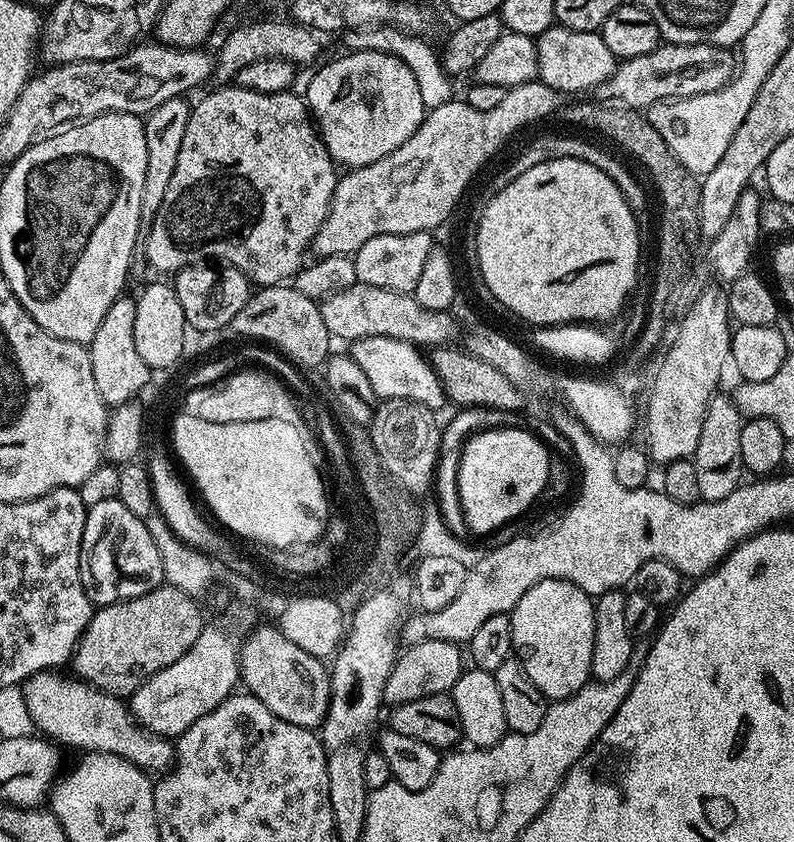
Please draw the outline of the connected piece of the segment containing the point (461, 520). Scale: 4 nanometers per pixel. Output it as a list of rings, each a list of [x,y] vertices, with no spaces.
[[[460,408],[457,416],[449,424],[443,425],[440,433],[440,449],[438,450],[438,462],[434,470],[432,479],[431,495],[436,496],[436,508],[440,511],[440,520],[444,523],[444,528],[456,540],[469,539],[468,523],[466,514],[462,510],[462,498],[458,494],[458,466],[462,462],[462,449],[464,443],[475,436],[477,432],[485,432],[488,428],[522,428],[538,438],[549,453],[556,458],[568,458],[572,456],[570,442],[559,432],[551,419],[531,420],[520,412],[503,412],[497,408]]]

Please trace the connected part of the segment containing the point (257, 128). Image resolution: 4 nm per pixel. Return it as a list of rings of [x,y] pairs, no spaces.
[[[239,86],[216,87],[220,88],[206,93],[200,101],[192,104],[192,113],[186,122],[186,134],[182,137],[182,150],[178,150],[178,166],[174,166],[174,174],[170,177],[170,186],[167,187],[166,194],[162,198],[162,206],[158,206],[158,214],[154,214],[151,224],[147,225],[146,235],[142,240],[142,254],[144,250],[150,267],[157,268],[160,272],[169,272],[169,274],[180,272],[188,264],[219,262],[229,268],[238,269],[256,286],[291,281],[304,267],[306,263],[304,255],[309,255],[312,239],[318,234],[326,218],[338,179],[338,165],[326,150],[321,133],[310,115],[310,109],[303,95],[295,96],[295,91],[292,90],[266,94],[258,90],[246,90]]]

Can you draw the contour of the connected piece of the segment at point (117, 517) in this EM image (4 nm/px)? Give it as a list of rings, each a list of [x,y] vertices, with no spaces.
[[[117,499],[98,502],[98,506],[88,509],[86,526],[82,530],[80,573],[82,586],[96,606],[150,594],[150,590],[166,580],[162,554],[158,554],[150,530],[146,530],[141,517],[130,514]]]

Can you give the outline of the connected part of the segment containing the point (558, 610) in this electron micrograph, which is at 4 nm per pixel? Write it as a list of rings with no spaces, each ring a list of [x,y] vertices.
[[[539,580],[512,610],[512,650],[515,659],[522,662],[526,674],[530,674],[530,682],[542,690],[549,702],[570,698],[578,690],[589,683],[592,667],[590,658],[594,654],[594,610],[593,597],[587,596],[578,586],[569,580]]]

